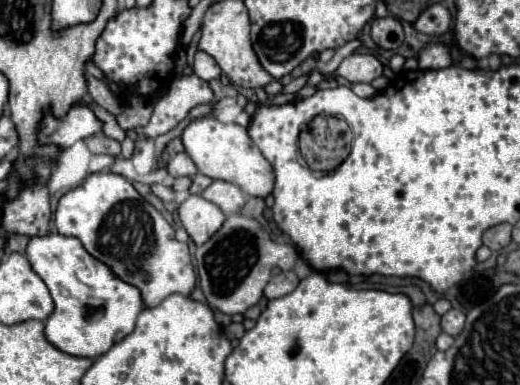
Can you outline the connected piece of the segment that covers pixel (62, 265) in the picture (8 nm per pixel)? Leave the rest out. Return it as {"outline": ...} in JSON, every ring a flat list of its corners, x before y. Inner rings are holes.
{"outline":[[61,234,31,238,27,260,35,274,45,282,55,302,53,314,45,320,45,338,55,348,79,358,99,358,131,334,135,320,143,310,139,290,115,278,101,262,95,262,77,238]]}

